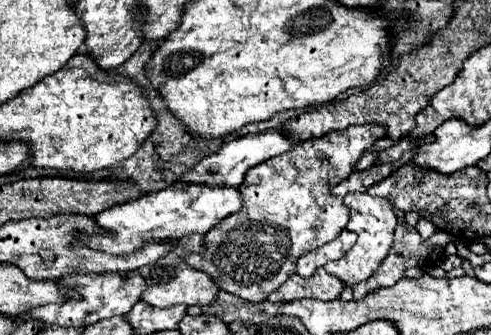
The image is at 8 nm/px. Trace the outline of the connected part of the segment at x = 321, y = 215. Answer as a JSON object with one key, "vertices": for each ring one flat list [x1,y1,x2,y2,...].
{"vertices":[[366,123,366,125,356,125,356,127,346,127,344,131,332,131,326,133,318,139,308,139,296,145,296,149,276,155,252,169,248,169,246,179,242,183,242,193,244,193,244,209,240,209,238,215,230,215,220,225,212,227,212,239,206,239,206,253,202,255,188,255,184,261,188,265,198,267,214,277,216,285,220,285,222,291,228,291,240,299,258,303,264,301,274,289,278,289,290,275,294,275,296,259,304,255,304,251,320,247,328,241,332,241,348,223,350,219,350,209,344,205,342,197,332,195,330,187,332,183,342,181,352,173,352,167,356,169,368,169,376,163,378,151,376,153,366,153,378,139,386,135,384,125,378,123]]}

